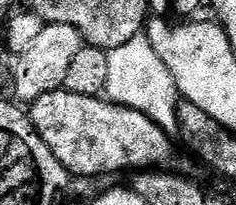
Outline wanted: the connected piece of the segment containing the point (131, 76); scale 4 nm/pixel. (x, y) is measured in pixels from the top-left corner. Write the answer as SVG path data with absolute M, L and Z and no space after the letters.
M143 33L132 37L127 45L107 52L108 85L105 89L107 100L122 107L136 108L157 121L159 126L172 127L177 124L178 87L161 61L159 54Z

